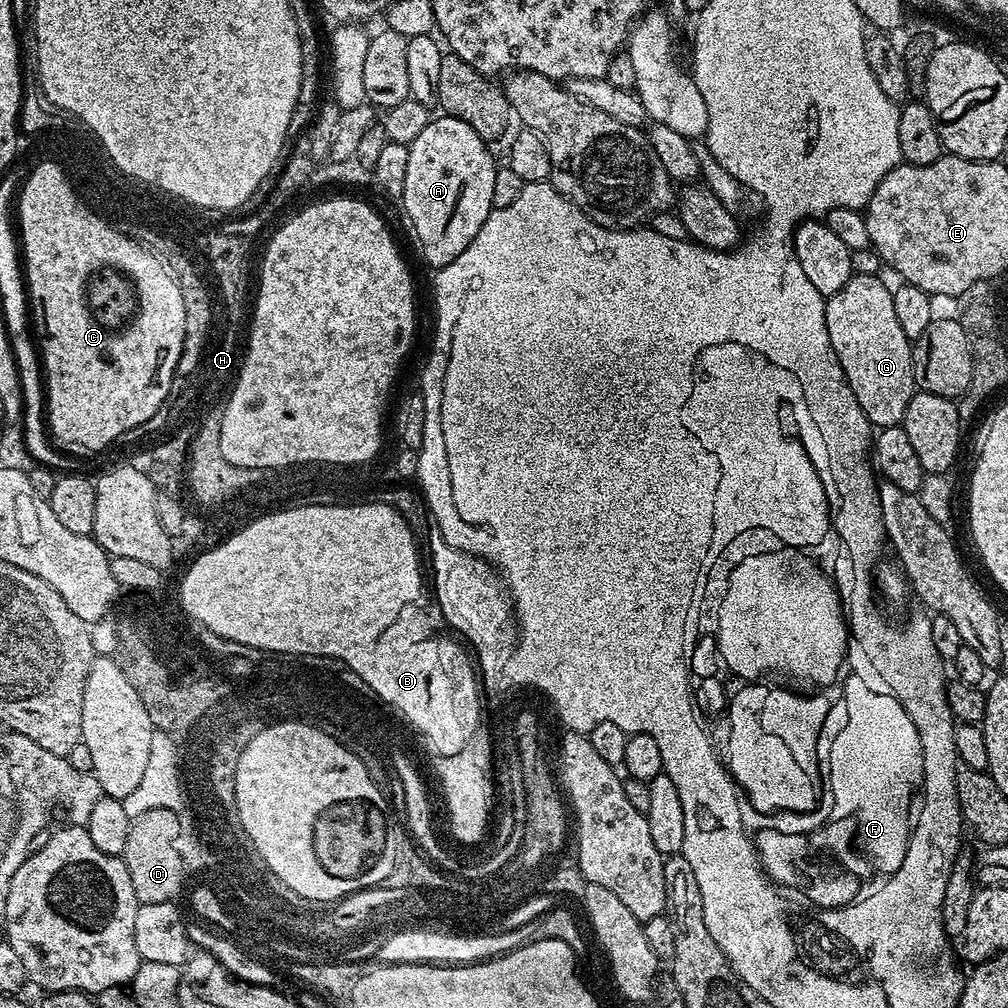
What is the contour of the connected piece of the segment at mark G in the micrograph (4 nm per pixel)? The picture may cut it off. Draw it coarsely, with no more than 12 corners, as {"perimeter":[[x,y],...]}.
{"perimeter":[[879,275],[827,297],[826,334],[877,429],[917,391],[913,341]]}

